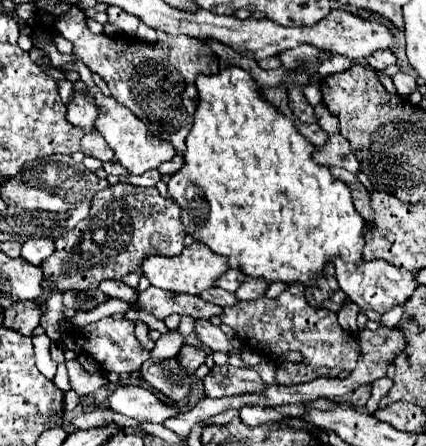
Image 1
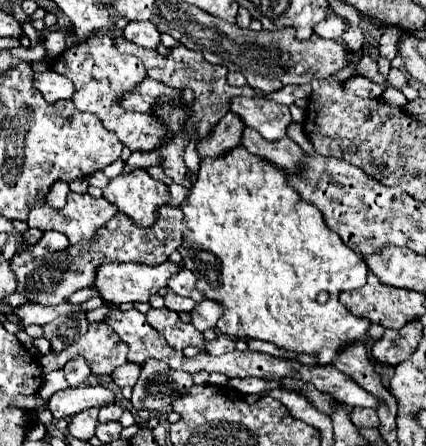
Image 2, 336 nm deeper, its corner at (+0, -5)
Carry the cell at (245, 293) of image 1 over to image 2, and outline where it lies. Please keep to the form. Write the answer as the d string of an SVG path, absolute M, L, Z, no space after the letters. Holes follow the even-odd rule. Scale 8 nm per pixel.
M203 300L203 302L195 304L195 308L191 310L191 324L201 332L213 330L221 316L223 316L223 304L221 302Z

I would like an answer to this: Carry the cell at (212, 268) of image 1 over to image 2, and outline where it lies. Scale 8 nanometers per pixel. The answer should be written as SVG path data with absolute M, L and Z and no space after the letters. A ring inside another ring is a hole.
M163 262L155 266L143 266L143 264L107 264L99 266L95 288L99 288L101 298L113 304L121 302L149 302L151 296L155 296L161 288L167 288L167 282L171 276L175 276L181 270L175 262Z

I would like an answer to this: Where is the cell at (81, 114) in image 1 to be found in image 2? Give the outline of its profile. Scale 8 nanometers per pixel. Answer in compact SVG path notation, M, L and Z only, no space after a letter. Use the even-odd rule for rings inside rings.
M47 70L43 74L35 74L35 88L43 94L43 98L51 104L51 102L59 102L59 100L71 100L75 94L75 86L69 78Z

